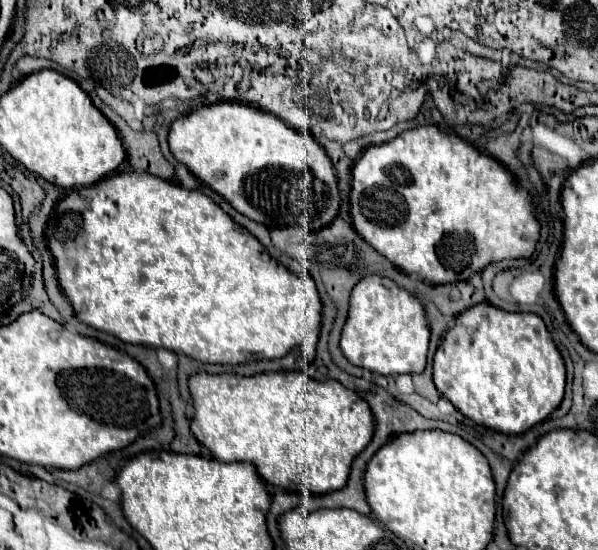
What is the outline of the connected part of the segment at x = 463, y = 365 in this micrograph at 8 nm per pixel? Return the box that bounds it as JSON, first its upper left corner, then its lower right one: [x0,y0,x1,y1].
[433,302,565,434]

